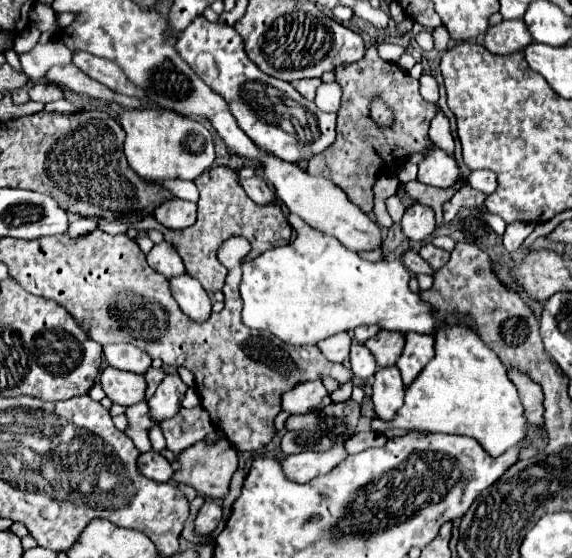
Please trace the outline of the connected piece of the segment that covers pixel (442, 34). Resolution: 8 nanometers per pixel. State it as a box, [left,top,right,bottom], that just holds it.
[433,26,449,50]

